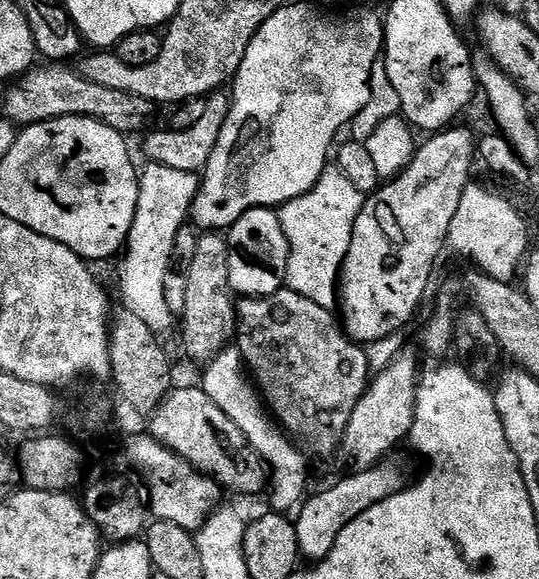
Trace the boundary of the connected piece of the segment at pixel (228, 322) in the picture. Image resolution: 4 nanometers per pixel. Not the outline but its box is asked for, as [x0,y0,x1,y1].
[181,231,239,363]

